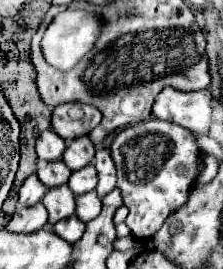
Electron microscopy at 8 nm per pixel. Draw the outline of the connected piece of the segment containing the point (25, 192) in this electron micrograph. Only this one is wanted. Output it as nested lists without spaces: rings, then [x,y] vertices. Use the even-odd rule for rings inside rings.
[[[32,174],[32,176],[28,176],[26,180],[24,180],[24,184],[22,184],[22,188],[20,188],[20,198],[18,198],[18,202],[22,204],[22,206],[34,206],[34,204],[38,204],[40,200],[42,200],[42,196],[46,194],[46,186],[40,182],[40,178],[36,176],[36,174]]]

